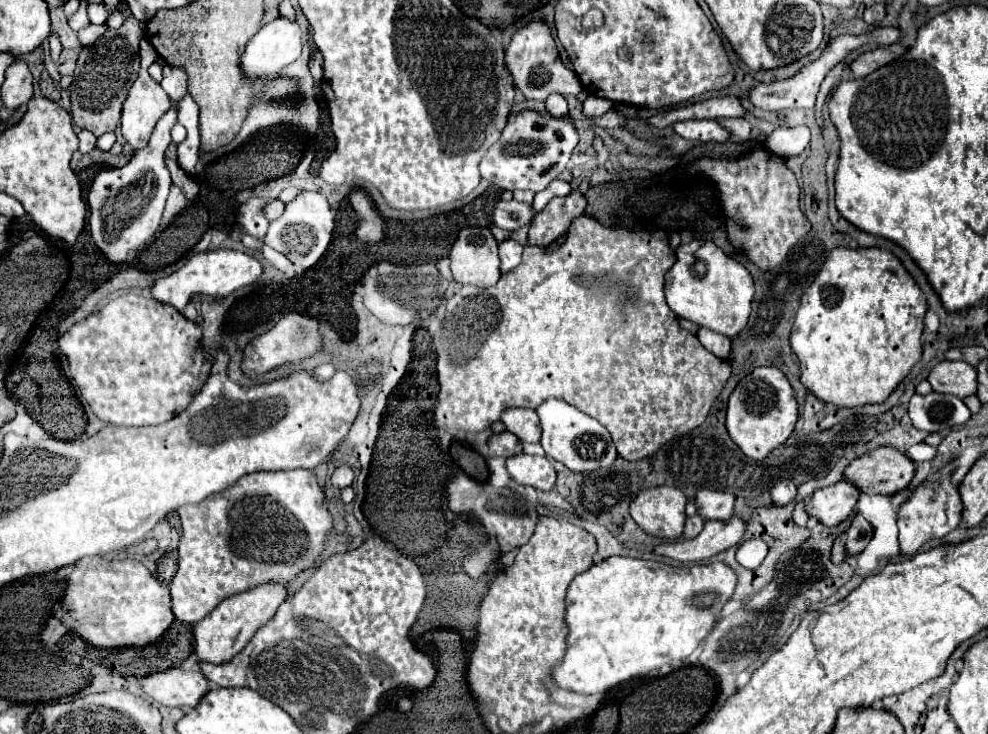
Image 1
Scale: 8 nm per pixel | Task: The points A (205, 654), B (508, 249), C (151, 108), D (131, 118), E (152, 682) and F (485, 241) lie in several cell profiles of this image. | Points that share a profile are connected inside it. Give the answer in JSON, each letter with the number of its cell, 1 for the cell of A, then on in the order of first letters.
{"A":1,"B":2,"C":3,"D":3,"E":4,"F":5}

